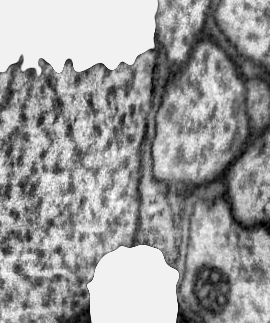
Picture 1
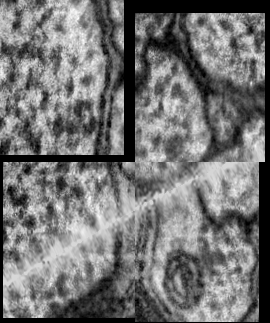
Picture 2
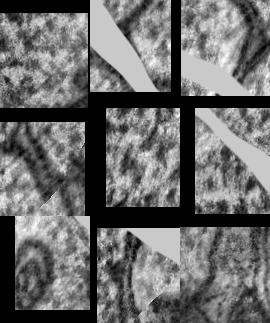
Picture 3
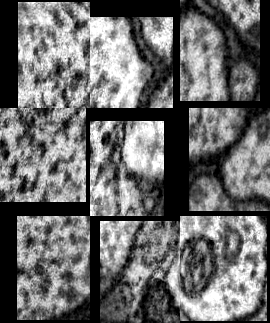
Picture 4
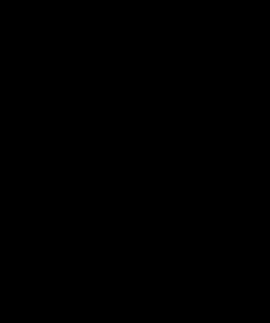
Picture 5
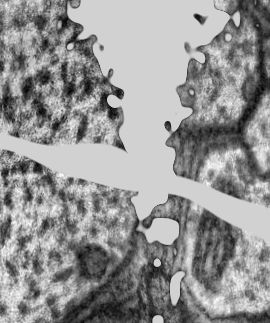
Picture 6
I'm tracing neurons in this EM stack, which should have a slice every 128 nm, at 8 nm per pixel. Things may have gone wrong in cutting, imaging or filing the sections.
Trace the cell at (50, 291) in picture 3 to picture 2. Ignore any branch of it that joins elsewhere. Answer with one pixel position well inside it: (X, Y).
(226, 257)

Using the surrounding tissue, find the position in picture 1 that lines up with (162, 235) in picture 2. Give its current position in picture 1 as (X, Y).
(192, 230)

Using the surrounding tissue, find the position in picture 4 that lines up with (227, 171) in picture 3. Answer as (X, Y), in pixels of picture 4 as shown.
(64, 47)

